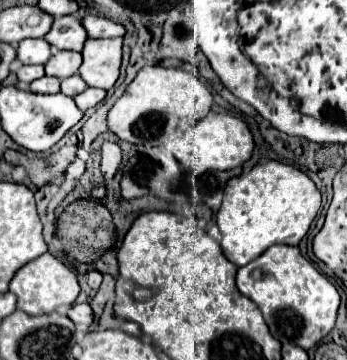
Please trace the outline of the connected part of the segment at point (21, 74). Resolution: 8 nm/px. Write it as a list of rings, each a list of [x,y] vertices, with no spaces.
[[[22,65],[18,69],[18,79],[20,81],[32,83],[34,79],[40,79],[40,77],[44,77],[44,65]]]

